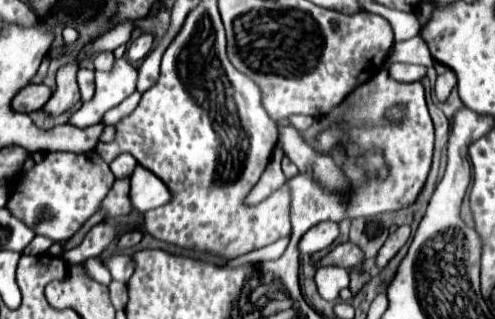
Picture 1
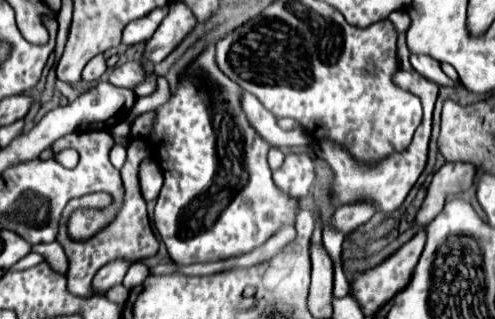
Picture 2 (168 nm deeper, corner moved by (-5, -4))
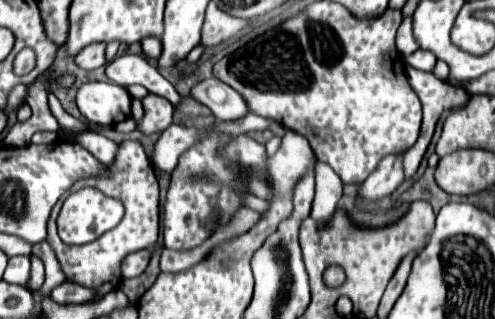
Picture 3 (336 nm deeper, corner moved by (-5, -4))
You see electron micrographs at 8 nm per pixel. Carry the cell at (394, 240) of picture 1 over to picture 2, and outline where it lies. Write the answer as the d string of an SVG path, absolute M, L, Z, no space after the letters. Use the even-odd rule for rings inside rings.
M447 162L441 170L437 170L429 184L427 198L423 200L423 206L417 212L415 226L429 224L443 210L443 202L447 196L467 190L473 182L473 174L475 166L467 162Z

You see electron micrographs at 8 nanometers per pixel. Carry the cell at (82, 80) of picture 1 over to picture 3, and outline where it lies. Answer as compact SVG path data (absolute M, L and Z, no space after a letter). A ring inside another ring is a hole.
M89 44L85 46L79 56L75 56L75 62L83 68L83 70L95 70L99 66L105 64L105 46L107 44Z

